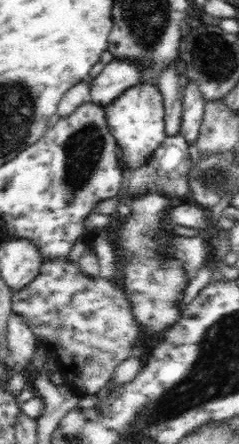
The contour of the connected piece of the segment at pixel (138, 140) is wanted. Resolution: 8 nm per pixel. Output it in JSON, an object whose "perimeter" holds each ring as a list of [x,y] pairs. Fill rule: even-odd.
{"perimeter":[[[141,84],[123,91],[105,108],[108,128],[113,133],[117,146],[123,152],[123,163],[131,169],[145,166],[154,152],[166,139],[164,103],[159,87],[155,84]]]}

